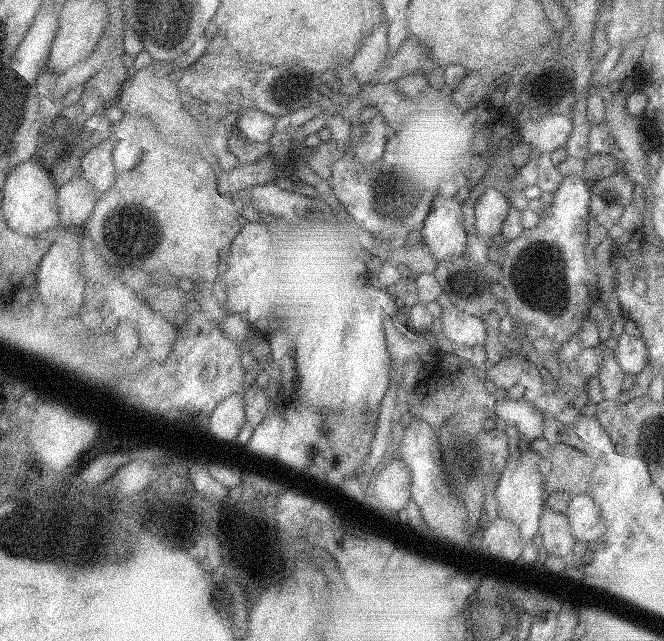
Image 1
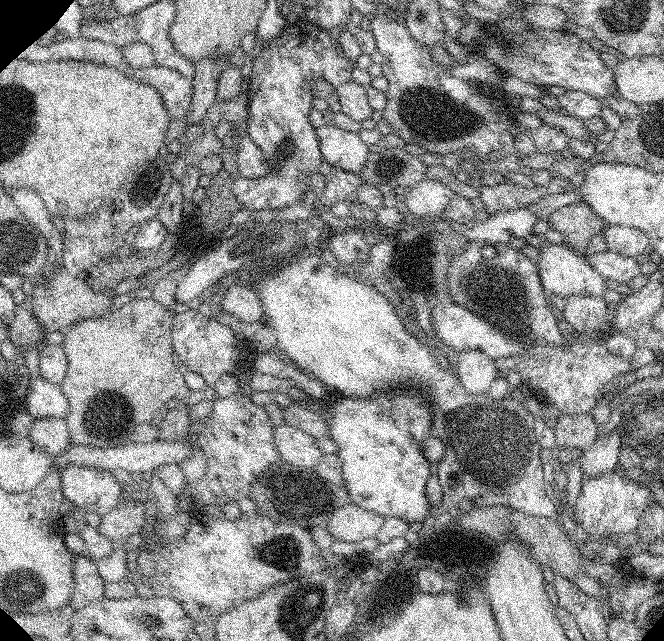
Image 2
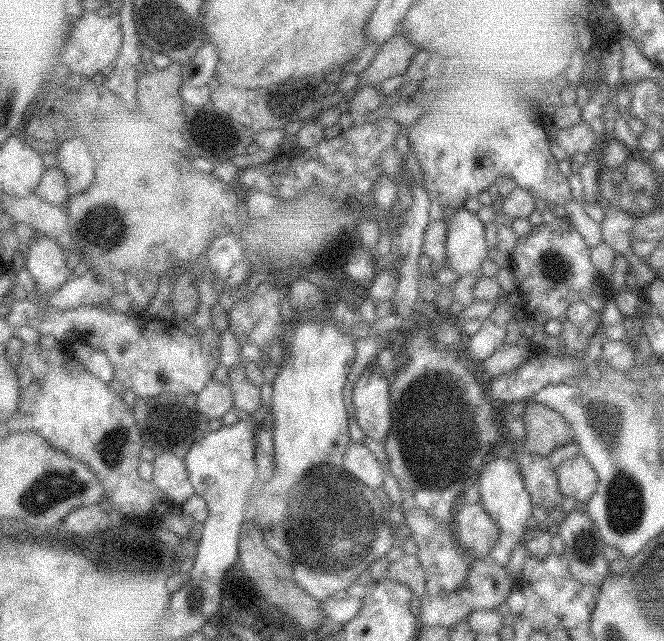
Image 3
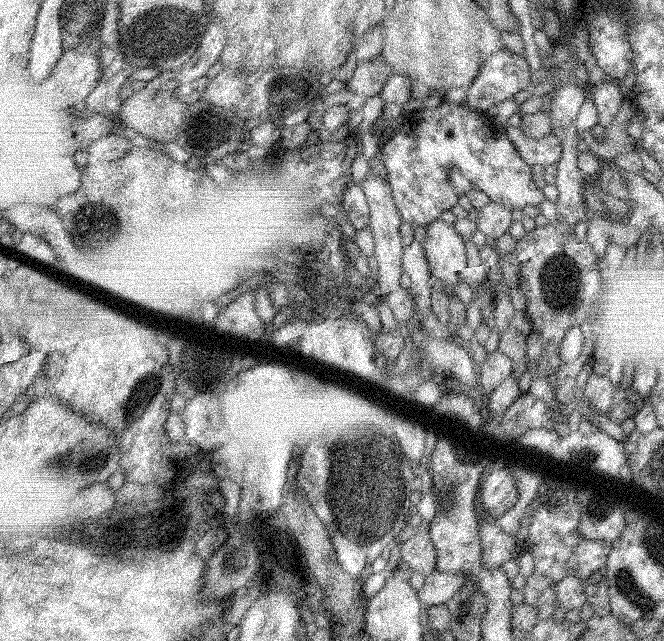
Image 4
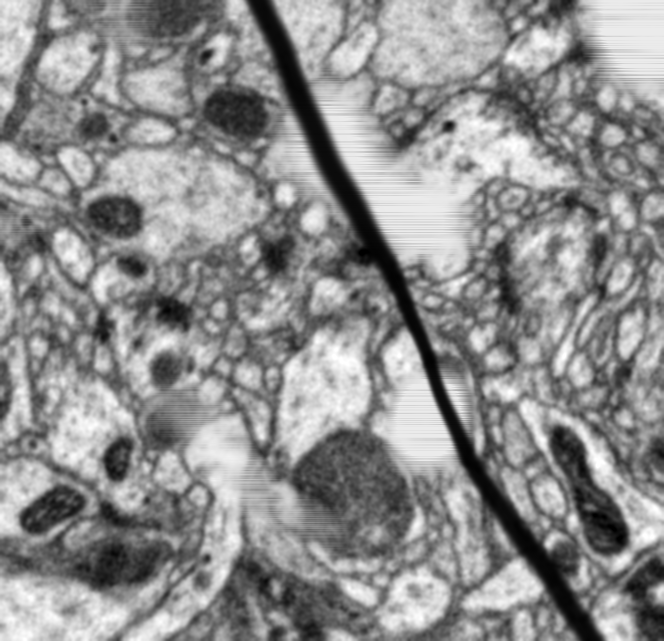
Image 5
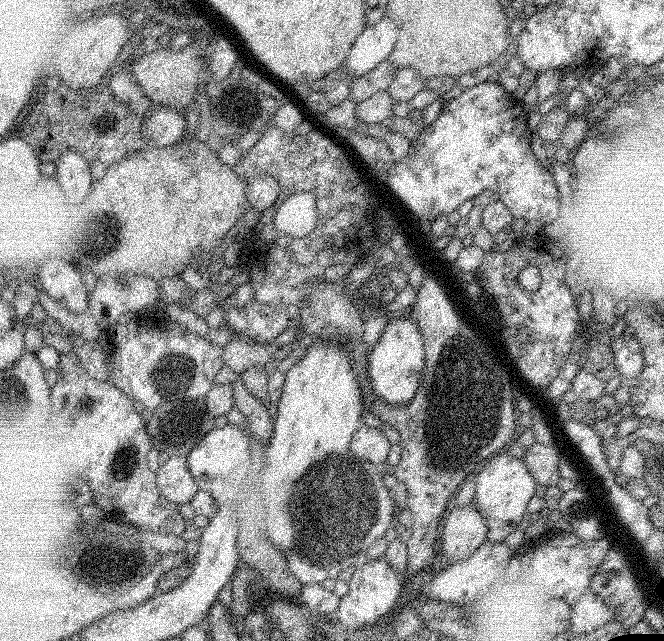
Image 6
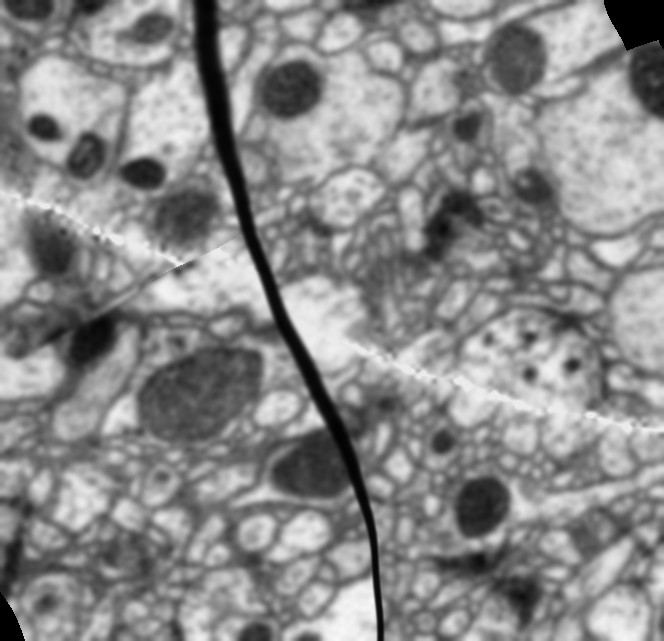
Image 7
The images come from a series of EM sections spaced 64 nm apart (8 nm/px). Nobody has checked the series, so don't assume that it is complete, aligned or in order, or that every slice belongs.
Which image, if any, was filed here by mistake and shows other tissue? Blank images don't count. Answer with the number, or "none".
none

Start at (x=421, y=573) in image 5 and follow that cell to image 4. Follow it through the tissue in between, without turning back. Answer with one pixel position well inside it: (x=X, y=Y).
(x=396, y=613)

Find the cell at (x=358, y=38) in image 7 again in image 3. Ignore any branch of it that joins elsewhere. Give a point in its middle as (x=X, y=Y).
(x=76, y=160)

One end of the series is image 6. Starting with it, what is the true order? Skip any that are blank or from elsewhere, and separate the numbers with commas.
6, 5, 3, 4, 7, 2, 1

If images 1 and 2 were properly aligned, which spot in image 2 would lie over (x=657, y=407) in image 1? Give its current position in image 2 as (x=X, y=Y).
(x=638, y=116)

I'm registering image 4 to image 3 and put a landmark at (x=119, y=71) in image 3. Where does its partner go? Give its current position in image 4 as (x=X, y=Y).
(x=95, y=100)

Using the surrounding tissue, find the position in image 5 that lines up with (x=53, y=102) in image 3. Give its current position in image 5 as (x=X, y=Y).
(x=38, y=112)

